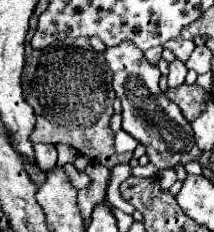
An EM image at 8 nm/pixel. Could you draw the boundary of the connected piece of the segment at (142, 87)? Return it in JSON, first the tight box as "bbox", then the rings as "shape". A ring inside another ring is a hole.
{"bbox":[104,43,194,169],"shape":[[[124,43],[116,47],[108,47],[104,51],[106,63],[114,73],[112,87],[116,97],[122,101],[122,129],[130,133],[138,143],[148,149],[150,163],[158,169],[172,167],[180,161],[184,153],[188,153],[194,145],[194,135],[190,123],[180,113],[178,105],[168,101],[166,95],[160,91],[160,69],[144,59],[144,53],[134,43]]]}

